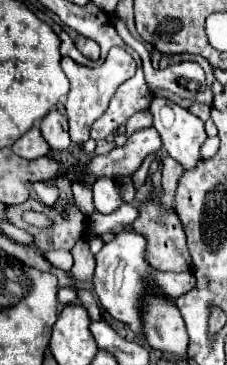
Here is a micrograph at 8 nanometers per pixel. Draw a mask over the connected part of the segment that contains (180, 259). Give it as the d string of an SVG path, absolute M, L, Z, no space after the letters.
M153 188L151 200L147 200L139 206L139 216L133 222L133 228L147 238L147 262L153 264L155 270L187 272L187 270L191 270L191 256L189 256L189 250L187 250L183 224L177 216L175 208L167 208L159 202L161 194L163 194L161 188Z

